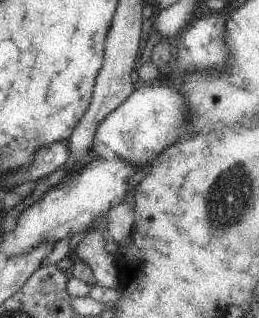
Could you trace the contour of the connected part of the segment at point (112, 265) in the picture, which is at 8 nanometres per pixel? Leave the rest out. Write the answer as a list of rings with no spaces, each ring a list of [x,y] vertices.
[[[107,214],[95,220],[90,230],[81,235],[76,246],[76,254],[80,261],[86,262],[92,268],[97,285],[117,289],[119,286],[119,268],[116,258],[105,250],[109,228]]]

